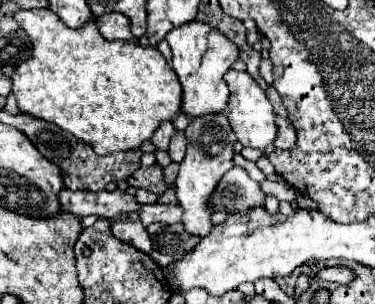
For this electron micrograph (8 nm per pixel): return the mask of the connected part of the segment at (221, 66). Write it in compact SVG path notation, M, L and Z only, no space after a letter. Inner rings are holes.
M193 19L193 23L183 23L181 27L175 27L165 39L173 51L171 65L183 87L181 111L189 117L221 113L227 107L229 97L229 87L223 75L239 59L235 43L231 39L225 39L225 35L221 35L221 31L217 31L215 27L209 27L207 23L201 23L197 19Z

